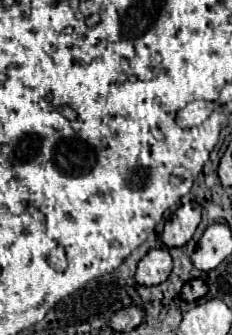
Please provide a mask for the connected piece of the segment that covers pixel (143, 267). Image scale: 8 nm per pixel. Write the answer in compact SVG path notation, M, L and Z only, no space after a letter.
M150 249L138 263L136 281L140 285L160 285L172 271L172 257L166 249Z

